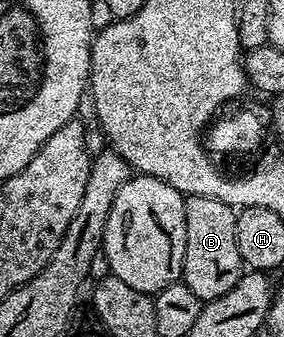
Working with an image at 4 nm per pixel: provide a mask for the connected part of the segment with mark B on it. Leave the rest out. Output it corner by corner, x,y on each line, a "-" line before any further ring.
185,197
185,253
181,274
183,283
202,302
214,300
231,290
243,274
239,242
235,238
237,212
215,198

